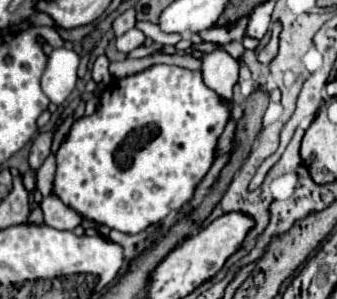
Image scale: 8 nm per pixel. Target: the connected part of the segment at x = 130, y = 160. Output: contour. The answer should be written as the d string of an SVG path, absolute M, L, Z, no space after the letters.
M153 65L141 73L117 79L101 93L97 111L89 117L79 117L57 149L53 195L83 219L127 235L141 233L191 201L197 185L215 161L217 139L229 117L229 101L203 83L201 71L175 65Z

